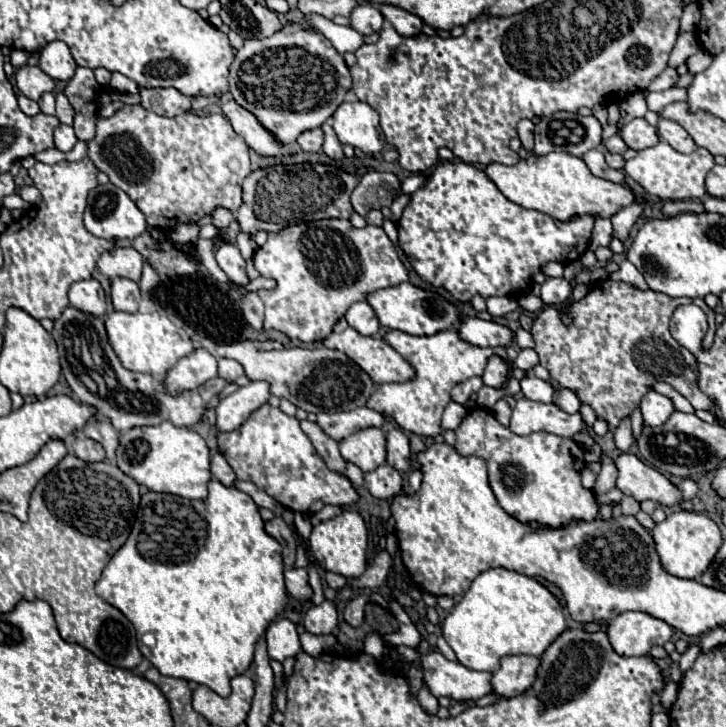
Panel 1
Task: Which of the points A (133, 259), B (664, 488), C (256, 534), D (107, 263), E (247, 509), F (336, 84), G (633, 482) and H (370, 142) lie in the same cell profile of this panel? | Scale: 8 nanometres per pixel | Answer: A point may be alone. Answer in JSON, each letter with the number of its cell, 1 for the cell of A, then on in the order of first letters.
{"A":1,"B":2,"C":3,"D":1,"E":3,"F":4,"G":2,"H":5}

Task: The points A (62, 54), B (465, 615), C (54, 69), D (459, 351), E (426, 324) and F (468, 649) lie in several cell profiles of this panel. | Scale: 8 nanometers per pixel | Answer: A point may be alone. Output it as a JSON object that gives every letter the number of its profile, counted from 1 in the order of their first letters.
{"A":1,"B":2,"C":1,"D":3,"E":4,"F":2}

